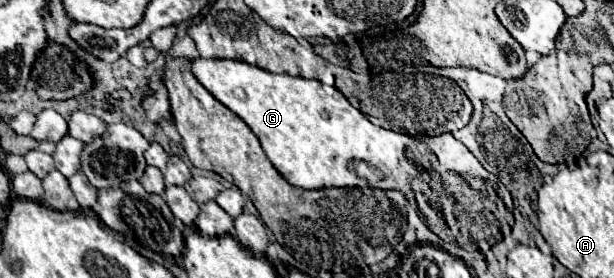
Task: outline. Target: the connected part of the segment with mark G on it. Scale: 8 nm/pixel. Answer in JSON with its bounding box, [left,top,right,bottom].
[191,57,457,243]

